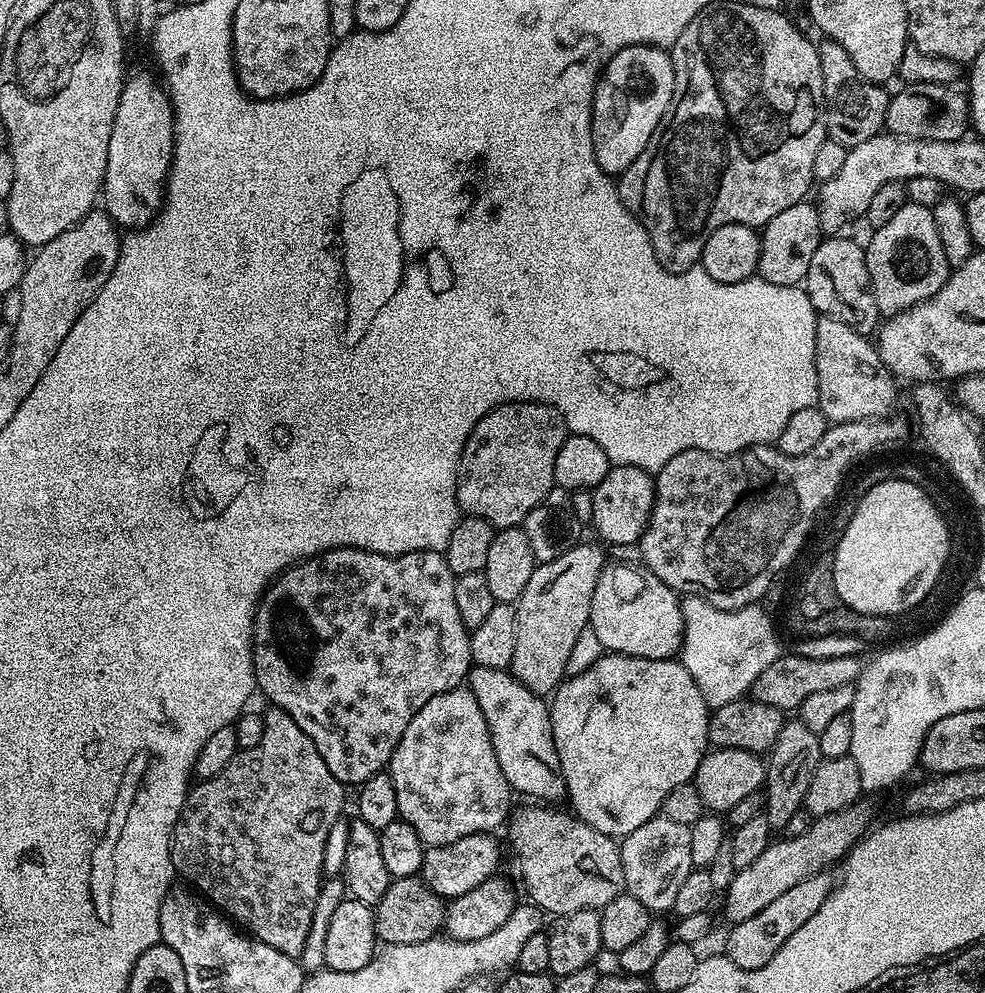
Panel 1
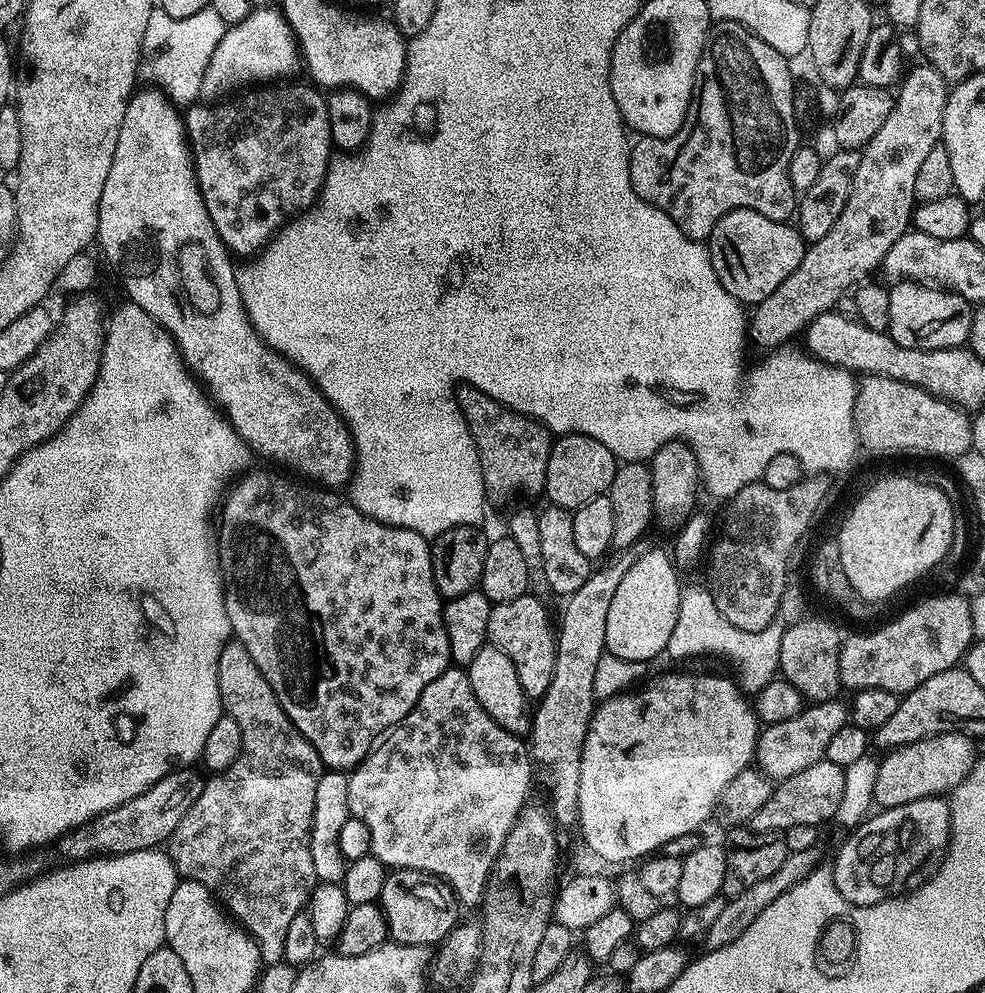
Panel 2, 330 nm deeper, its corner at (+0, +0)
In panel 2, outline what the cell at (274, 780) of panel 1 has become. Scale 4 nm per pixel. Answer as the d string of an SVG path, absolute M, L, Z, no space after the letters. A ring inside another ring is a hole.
M235 638L229 639L220 650L220 657L218 658L218 694L220 695L220 706L223 715L234 718L234 722L238 722L238 730L242 730L242 750L234 762L234 766L230 766L225 772L209 775L205 779L202 794L198 794L194 806L190 806L190 810L186 810L186 818L182 818L182 822L178 822L174 834L166 842L166 851L168 857L174 862L177 877L193 880L194 882L202 882L202 886L206 886L206 890L210 890L217 901L227 909L231 919L235 920L256 941L260 950L261 961L265 965L279 964L284 958L286 929L290 927L294 914L305 911L308 897L311 896L313 888L318 883L314 874L314 862L310 858L308 831L312 825L314 790L318 788L318 778L322 771L322 765L318 758L318 750L314 750L314 746L310 746L310 742L296 729L294 722L290 722L286 710L282 710L274 690L270 690L270 682L266 682L266 678L262 678L262 670L258 670L254 658L250 658L250 650L246 650L246 646L242 646L239 640Z

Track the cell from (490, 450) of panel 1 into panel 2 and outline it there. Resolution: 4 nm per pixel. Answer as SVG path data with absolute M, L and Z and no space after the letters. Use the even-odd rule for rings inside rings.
M461 383L455 389L456 405L460 407L462 418L474 438L474 446L478 450L480 459L480 477L484 479L484 487L493 497L506 496L514 490L524 492L544 492L546 482L546 462L550 458L552 449L553 433L549 432L544 425L536 420L531 420L529 416L524 416L521 412L510 410L505 404L499 404L494 398L490 398L487 393L475 384Z

